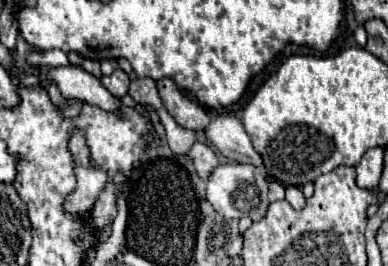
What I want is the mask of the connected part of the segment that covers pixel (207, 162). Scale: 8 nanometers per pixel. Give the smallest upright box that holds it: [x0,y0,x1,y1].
[188,141,218,179]

